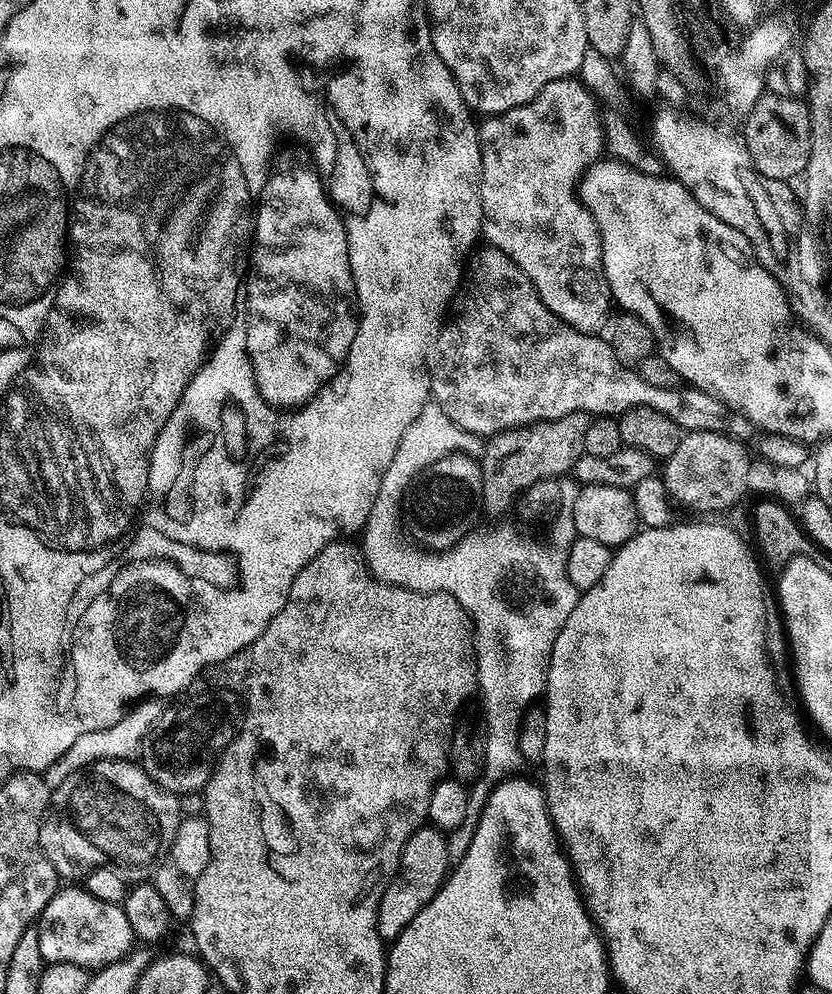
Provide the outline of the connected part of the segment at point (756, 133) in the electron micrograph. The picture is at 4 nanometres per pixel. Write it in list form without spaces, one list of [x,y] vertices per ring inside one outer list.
[[[765,91],[754,102],[754,110],[742,122],[742,139],[757,174],[765,180],[792,182],[803,173],[810,158],[810,114],[807,103],[795,96],[779,96]]]

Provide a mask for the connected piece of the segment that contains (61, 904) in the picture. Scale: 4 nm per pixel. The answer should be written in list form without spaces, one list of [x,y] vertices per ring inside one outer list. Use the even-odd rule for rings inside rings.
[[[64,886],[57,890],[40,913],[38,927],[42,958],[48,964],[73,964],[95,970],[110,962],[118,962],[118,958],[127,956],[134,947],[130,922],[126,922],[123,907],[101,902],[82,886]]]

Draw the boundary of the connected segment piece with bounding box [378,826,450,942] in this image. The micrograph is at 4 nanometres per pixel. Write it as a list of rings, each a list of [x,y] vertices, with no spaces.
[[[422,826],[406,842],[400,855],[400,869],[396,871],[392,881],[384,888],[382,902],[378,906],[378,934],[385,942],[396,940],[398,934],[402,934],[402,930],[406,930],[406,926],[410,926],[410,922],[414,922],[414,918],[418,918],[418,914],[446,883],[450,871],[450,860],[448,864],[448,840],[444,836],[447,835],[435,826]]]

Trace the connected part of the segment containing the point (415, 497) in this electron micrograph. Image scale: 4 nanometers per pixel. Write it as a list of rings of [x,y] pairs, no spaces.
[[[453,454],[442,458],[438,462],[434,462],[421,472],[412,485],[408,487],[408,491],[404,494],[404,503],[402,505],[402,524],[408,532],[413,536],[415,543],[421,549],[427,550],[429,553],[447,552],[463,536],[467,536],[469,532],[477,527],[476,519],[481,519],[482,505],[480,503],[480,495],[482,494],[482,474],[480,473],[479,463],[471,455]]]

